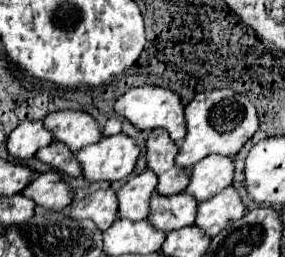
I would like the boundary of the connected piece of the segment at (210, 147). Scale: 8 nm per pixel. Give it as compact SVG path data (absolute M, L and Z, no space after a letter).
M232 89L198 93L186 105L184 115L186 115L186 137L178 149L176 165L188 171L192 169L192 165L196 165L200 159L208 155L234 157L258 129L258 113L254 105L244 95L238 95Z

